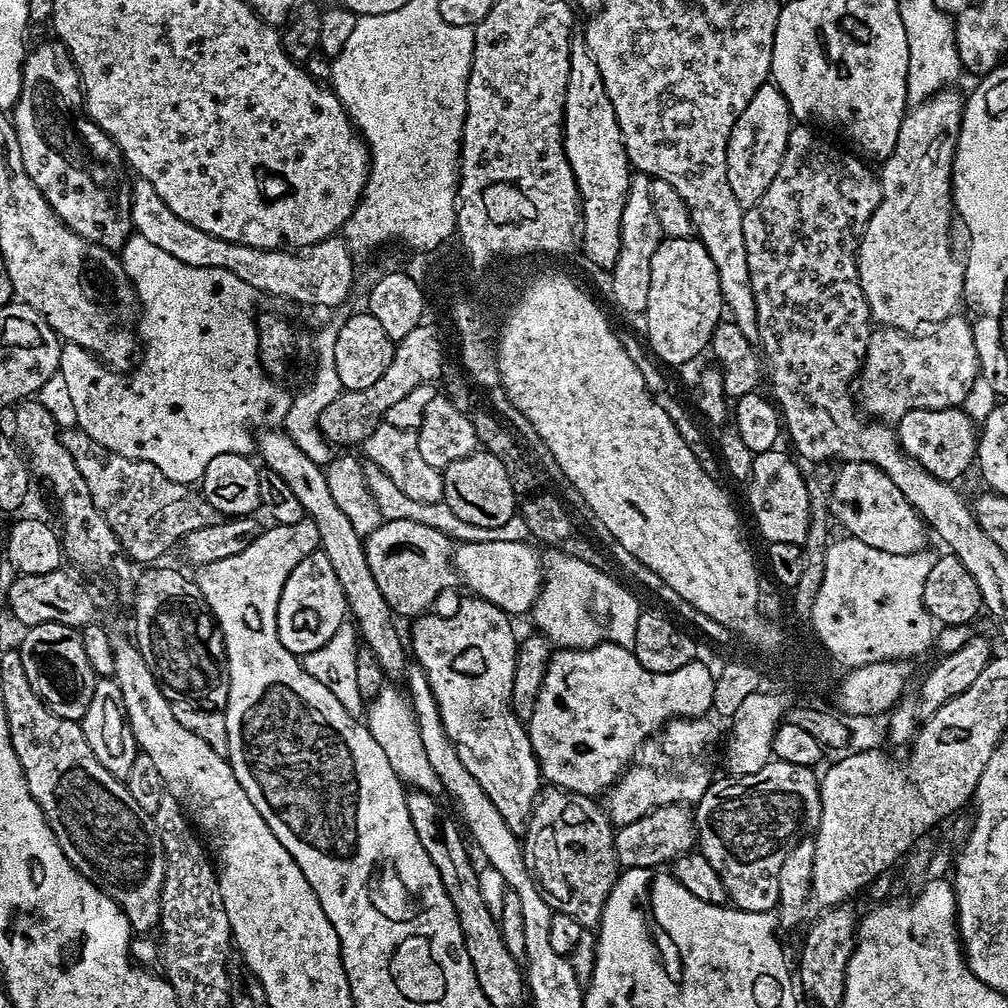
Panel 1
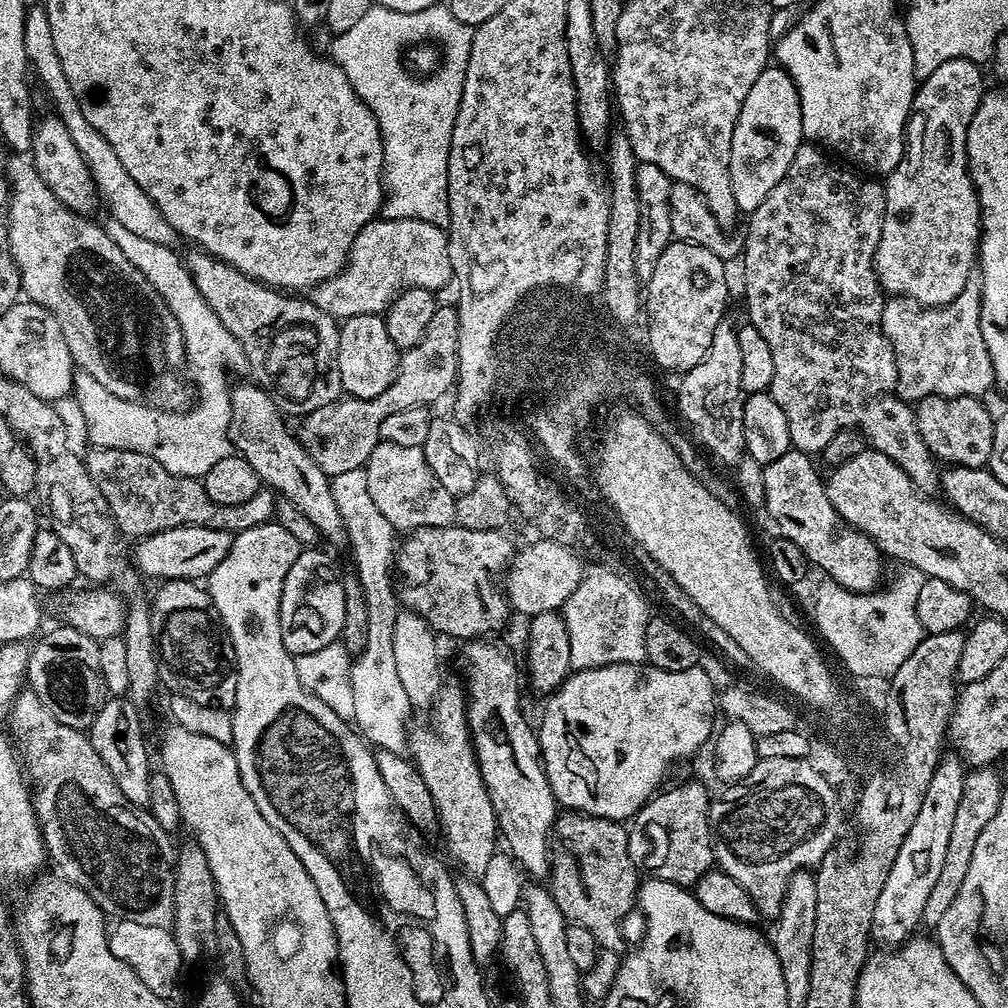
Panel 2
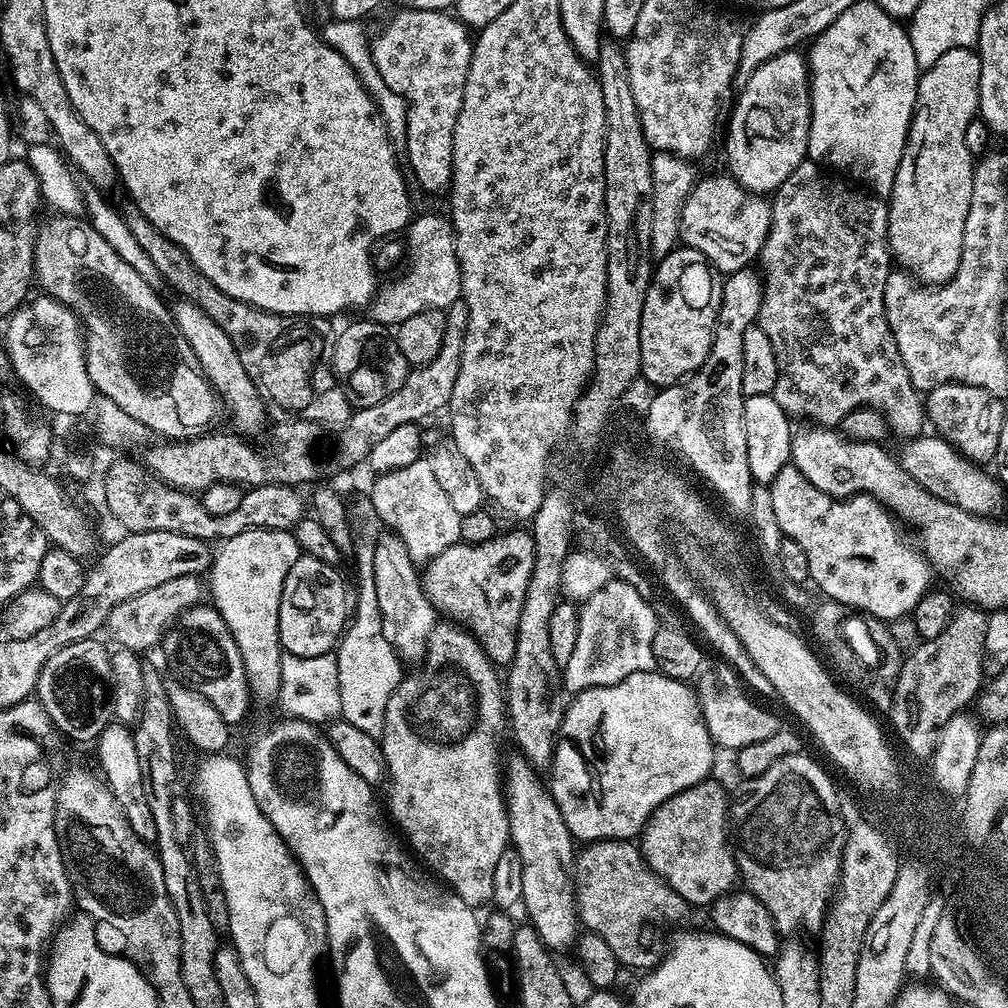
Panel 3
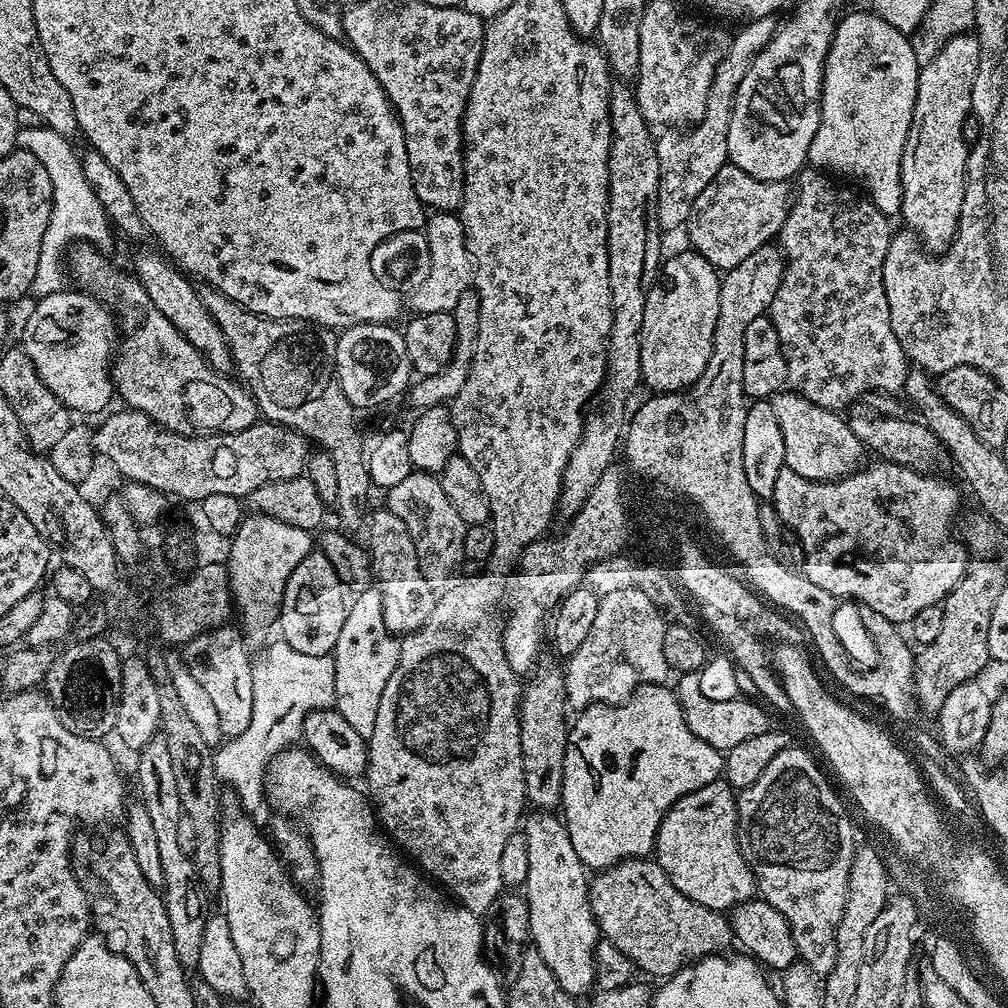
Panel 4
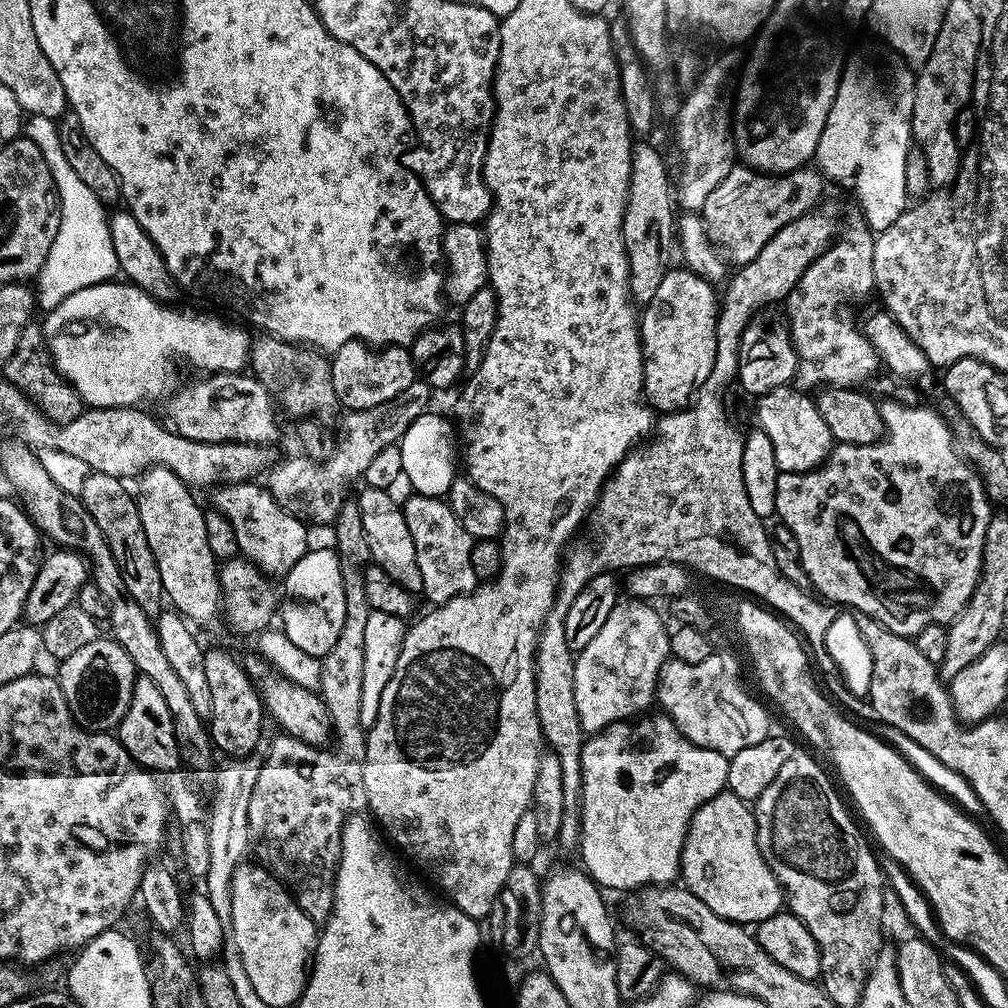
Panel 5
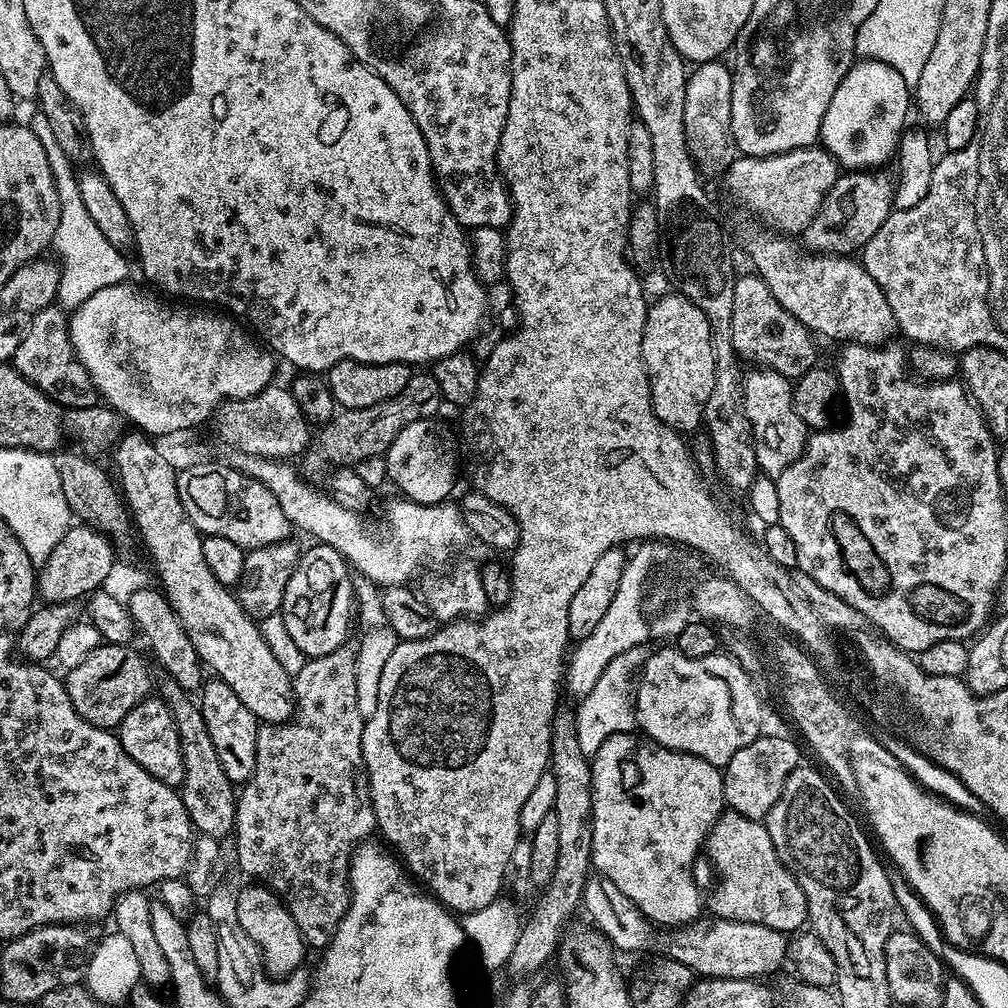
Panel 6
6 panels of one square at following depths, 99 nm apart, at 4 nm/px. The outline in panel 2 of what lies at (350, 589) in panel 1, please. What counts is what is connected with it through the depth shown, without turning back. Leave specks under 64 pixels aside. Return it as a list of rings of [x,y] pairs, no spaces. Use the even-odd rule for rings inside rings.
[[[247,383],[231,389],[228,435],[234,448],[236,444],[235,451],[254,466],[254,474],[258,474],[261,485],[294,502],[294,506],[314,522],[314,530],[318,530],[321,541],[347,545],[346,526],[342,526],[342,514],[338,514],[338,505],[334,503],[330,477],[300,445],[297,433],[288,429],[283,414],[276,409],[277,401],[255,383]]]

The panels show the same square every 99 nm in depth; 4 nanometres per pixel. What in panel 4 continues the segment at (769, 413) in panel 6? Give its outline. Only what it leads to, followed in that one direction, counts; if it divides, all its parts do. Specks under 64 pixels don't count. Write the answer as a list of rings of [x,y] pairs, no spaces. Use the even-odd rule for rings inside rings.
[[[791,390],[771,397],[770,403],[786,442],[784,467],[794,470],[794,474],[802,474],[802,478],[829,482],[843,480],[861,467],[860,459],[866,456],[866,450],[839,411],[818,406]]]

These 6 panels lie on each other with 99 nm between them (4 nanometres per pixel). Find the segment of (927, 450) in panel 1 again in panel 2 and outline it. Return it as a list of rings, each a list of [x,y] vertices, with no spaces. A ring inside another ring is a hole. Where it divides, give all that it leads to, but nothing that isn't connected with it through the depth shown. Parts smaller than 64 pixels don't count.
[[[927,396],[915,405],[918,434],[922,434],[922,442],[926,442],[941,465],[967,468],[983,468],[987,465],[994,446],[996,422],[984,403],[983,399],[974,396]]]

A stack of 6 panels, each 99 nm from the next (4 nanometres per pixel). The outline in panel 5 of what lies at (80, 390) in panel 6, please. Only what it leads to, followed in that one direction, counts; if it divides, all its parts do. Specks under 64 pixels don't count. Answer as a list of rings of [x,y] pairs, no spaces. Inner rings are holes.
[[[29,322],[22,330],[22,338],[18,338],[18,346],[14,346],[14,354],[10,354],[10,362],[2,370],[2,375],[20,390],[24,396],[34,401],[46,414],[46,418],[55,424],[74,422],[74,418],[81,416],[86,405],[84,399],[74,390],[74,386],[56,369],[48,344],[44,341],[44,330],[39,323]]]

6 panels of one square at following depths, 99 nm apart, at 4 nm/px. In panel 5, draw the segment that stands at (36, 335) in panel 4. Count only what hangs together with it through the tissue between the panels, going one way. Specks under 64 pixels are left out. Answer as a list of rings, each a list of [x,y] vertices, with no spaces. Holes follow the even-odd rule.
[[[109,282],[106,284],[99,284],[98,286],[86,286],[86,290],[78,290],[78,294],[70,294],[70,298],[66,298],[64,302],[58,302],[58,306],[54,306],[53,308],[47,309],[46,315],[48,316],[45,320],[42,320],[42,327],[44,330],[44,341],[48,344],[48,349],[50,350],[50,354],[52,355],[52,361],[56,364],[56,369],[63,374],[68,381],[74,386],[74,390],[78,390],[78,394],[82,399],[84,399],[85,405],[88,408],[130,408],[133,406],[144,406],[147,405],[147,400],[160,400],[163,401],[165,397],[169,395],[169,392],[173,389],[174,383],[172,382],[176,378],[176,360],[185,360],[186,363],[189,364],[192,368],[197,368],[197,373],[200,374],[215,374],[218,372],[238,372],[243,373],[245,369],[249,367],[250,357],[252,354],[252,345],[253,341],[251,339],[248,340],[248,336],[243,332],[242,329],[239,328],[236,324],[227,324],[224,320],[219,320],[216,316],[195,316],[192,312],[184,312],[180,313],[178,309],[172,308],[176,306],[169,306],[167,303],[158,301],[153,298],[150,294],[146,294],[142,291],[141,288],[138,287],[137,284],[129,284],[127,282]]]

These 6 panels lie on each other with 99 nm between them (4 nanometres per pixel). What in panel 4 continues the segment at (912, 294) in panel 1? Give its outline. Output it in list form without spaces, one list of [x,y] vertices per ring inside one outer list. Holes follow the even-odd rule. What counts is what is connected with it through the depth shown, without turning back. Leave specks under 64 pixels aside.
[[[965,34],[950,38],[938,50],[932,61],[923,65],[918,78],[916,101],[912,111],[912,122],[915,127],[908,134],[902,158],[902,206],[900,216],[905,220],[917,240],[929,253],[943,254],[956,239],[956,229],[960,227],[960,215],[964,202],[964,191],[968,181],[969,141],[964,141],[964,123],[970,120],[974,78],[978,74],[980,61],[980,40],[974,34]]]

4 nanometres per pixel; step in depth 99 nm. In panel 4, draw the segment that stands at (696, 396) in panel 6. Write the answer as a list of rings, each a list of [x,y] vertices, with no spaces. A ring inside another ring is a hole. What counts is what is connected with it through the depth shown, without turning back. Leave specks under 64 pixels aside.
[[[695,250],[680,252],[663,261],[658,279],[646,298],[646,315],[642,318],[642,370],[643,387],[656,394],[682,392],[691,388],[706,362],[710,362],[714,326],[718,322],[718,294],[721,273]]]

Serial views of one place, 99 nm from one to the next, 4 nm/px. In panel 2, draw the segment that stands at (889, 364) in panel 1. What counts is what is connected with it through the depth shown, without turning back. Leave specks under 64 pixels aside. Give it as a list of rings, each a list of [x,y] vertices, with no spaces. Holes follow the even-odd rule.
[[[969,282],[954,298],[954,302],[944,304],[941,308],[925,308],[918,306],[915,300],[902,296],[894,296],[884,301],[882,310],[882,330],[894,350],[896,359],[896,393],[909,402],[919,402],[927,396],[942,398],[958,398],[959,396],[987,397],[988,391],[993,391],[996,383],[994,366],[990,362],[990,350],[986,350],[986,338],[982,338],[982,298],[980,285]]]

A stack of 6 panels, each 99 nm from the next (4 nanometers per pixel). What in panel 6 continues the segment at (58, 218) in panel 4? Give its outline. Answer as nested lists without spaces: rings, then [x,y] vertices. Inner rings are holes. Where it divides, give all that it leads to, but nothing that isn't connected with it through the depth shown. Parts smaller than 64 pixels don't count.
[[[37,111],[30,120],[30,127],[34,134],[38,134],[38,142],[42,142],[42,150],[46,150],[46,158],[50,158],[50,170],[54,174],[54,182],[60,199],[60,217],[58,218],[58,230],[54,241],[54,249],[60,257],[60,281],[56,291],[56,300],[59,307],[65,310],[75,310],[90,298],[90,294],[98,294],[98,290],[106,290],[106,286],[123,284],[129,279],[128,260],[121,249],[110,246],[102,230],[90,218],[85,203],[82,202],[82,194],[78,190],[78,172],[70,158],[62,154],[58,147],[55,135],[52,133],[46,114]]]

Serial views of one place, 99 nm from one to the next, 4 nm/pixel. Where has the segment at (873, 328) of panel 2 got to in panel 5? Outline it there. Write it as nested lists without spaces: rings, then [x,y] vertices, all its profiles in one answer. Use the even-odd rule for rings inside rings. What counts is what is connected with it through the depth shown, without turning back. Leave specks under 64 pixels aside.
[[[863,222],[839,229],[831,246],[802,274],[786,301],[788,329],[794,342],[801,385],[856,388],[881,367],[880,356],[852,321],[851,304],[860,304],[876,292],[874,242],[876,237]]]

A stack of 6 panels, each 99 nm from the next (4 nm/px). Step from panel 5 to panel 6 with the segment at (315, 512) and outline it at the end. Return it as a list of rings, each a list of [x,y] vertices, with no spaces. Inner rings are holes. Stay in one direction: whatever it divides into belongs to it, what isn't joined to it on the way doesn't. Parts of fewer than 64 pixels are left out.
[[[413,371],[410,382],[406,382],[406,390],[386,402],[378,402],[378,406],[369,408],[345,408],[337,411],[336,417],[329,424],[319,429],[320,437],[313,439],[303,453],[303,475],[308,478],[320,476],[327,464],[333,469],[351,468],[371,456],[384,456],[388,448],[402,434],[402,430],[410,422],[427,420],[437,415],[442,405],[442,397],[438,390],[438,382],[431,371]]]

